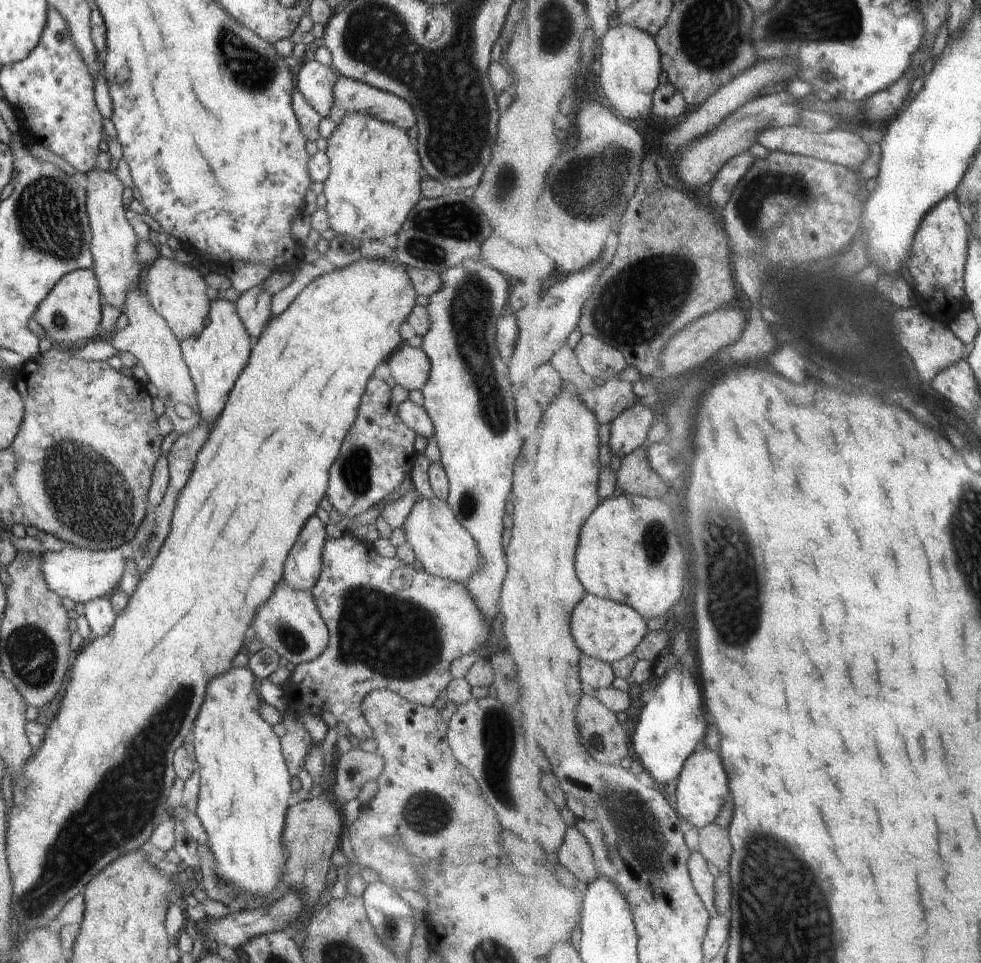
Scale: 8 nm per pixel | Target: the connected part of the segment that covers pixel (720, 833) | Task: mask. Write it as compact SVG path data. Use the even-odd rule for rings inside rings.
M718 822L701 829L701 851L721 873L731 872L731 860L735 852L732 844L731 829L724 828Z

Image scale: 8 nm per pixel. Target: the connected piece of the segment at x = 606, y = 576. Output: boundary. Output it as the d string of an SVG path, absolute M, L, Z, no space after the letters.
M624 494L603 500L584 525L577 556L577 571L589 593L630 605L647 620L668 616L668 612L684 596L686 556L680 544L678 526L672 508L673 498L651 499Z

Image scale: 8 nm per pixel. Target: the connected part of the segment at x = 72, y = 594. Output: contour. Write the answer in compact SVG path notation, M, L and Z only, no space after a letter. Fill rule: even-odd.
M72 546L64 550L41 554L41 571L48 588L56 596L70 598L75 604L86 604L98 597L108 597L119 584L125 567L126 549L110 549L109 551L91 551Z

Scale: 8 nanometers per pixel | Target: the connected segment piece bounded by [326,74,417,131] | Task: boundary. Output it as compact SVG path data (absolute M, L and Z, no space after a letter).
M338 74L338 78L333 86L333 105L329 110L326 118L330 119L337 127L348 113L364 113L374 117L376 120L393 124L399 129L407 131L409 128L416 126L416 115L407 100L402 100L395 94L374 88L369 84L344 78Z

